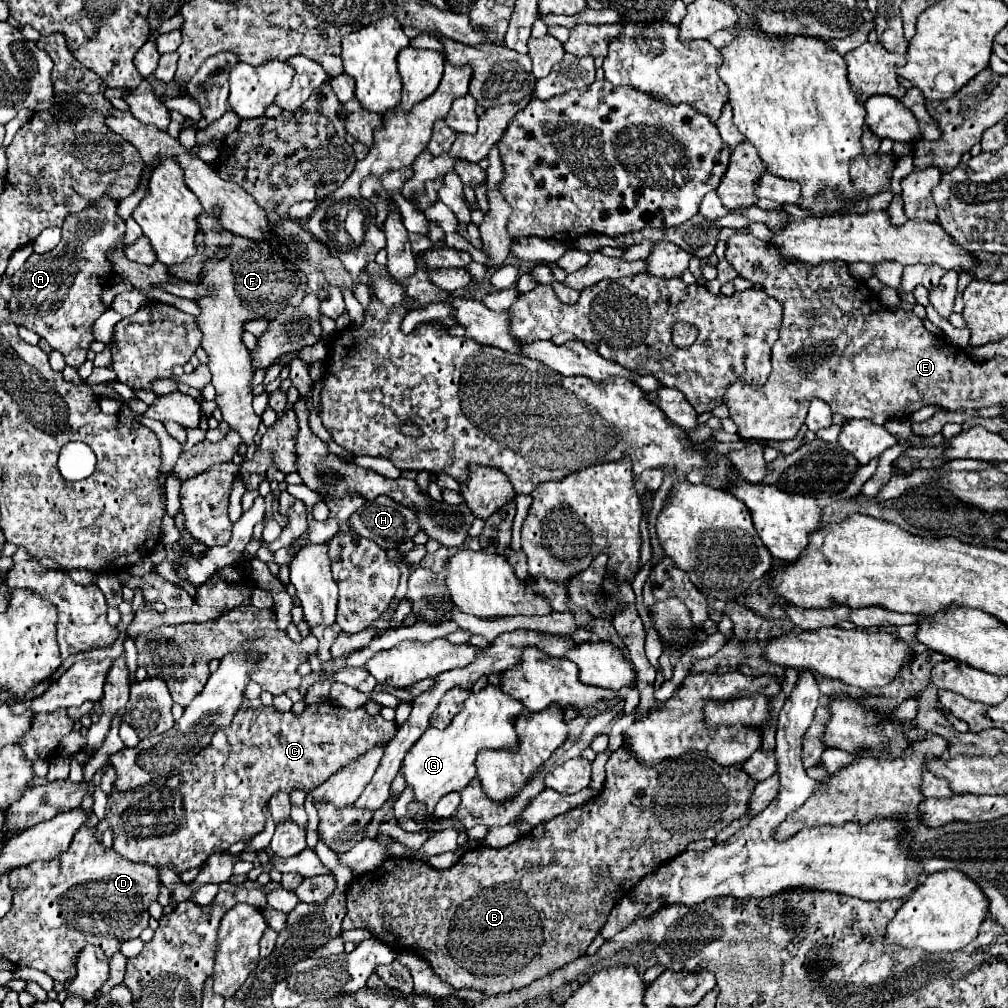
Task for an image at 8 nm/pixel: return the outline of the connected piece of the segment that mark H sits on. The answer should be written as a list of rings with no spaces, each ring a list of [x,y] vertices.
[[[377,496],[375,500],[367,500],[355,516],[349,520],[351,528],[359,532],[359,536],[377,542],[379,548],[393,550],[401,546],[401,542],[411,540],[419,528],[419,514],[403,506],[389,496]]]

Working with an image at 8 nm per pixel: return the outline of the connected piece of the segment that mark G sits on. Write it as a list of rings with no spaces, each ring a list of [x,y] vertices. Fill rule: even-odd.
[[[487,684],[479,692],[471,692],[465,700],[465,708],[453,718],[445,730],[433,726],[423,732],[415,742],[415,748],[407,752],[403,760],[403,774],[409,786],[415,790],[415,800],[427,804],[427,812],[433,812],[439,798],[449,792],[463,790],[475,778],[475,756],[479,750],[519,750],[519,738],[515,732],[517,716],[523,712],[523,704],[499,686]]]

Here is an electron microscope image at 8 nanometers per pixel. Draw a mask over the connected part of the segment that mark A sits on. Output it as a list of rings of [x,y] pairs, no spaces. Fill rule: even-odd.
[[[99,200],[99,204],[87,212],[79,212],[79,216],[67,216],[63,224],[63,238],[61,242],[45,254],[31,254],[27,262],[13,274],[11,288],[13,296],[9,300],[11,318],[17,326],[25,326],[39,334],[43,340],[49,342],[49,346],[65,356],[65,362],[73,368],[77,368],[87,358],[89,344],[95,340],[91,334],[93,322],[105,312],[105,306],[101,302],[101,290],[105,284],[111,282],[111,264],[107,264],[105,252],[111,248],[111,244],[117,244],[119,238],[125,234],[125,222],[117,216],[117,204],[115,200]]]

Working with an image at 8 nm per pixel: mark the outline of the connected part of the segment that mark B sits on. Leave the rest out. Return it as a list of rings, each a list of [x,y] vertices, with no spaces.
[[[623,744],[607,760],[607,780],[605,780],[603,790],[595,796],[593,802],[587,802],[587,804],[573,808],[573,810],[569,810],[569,812],[565,812],[565,814],[561,814],[561,816],[557,816],[557,818],[553,818],[545,824],[535,826],[531,832],[523,834],[517,842],[513,842],[505,848],[489,848],[489,846],[471,848],[459,858],[457,864],[453,864],[447,870],[437,870],[437,868],[433,868],[427,862],[417,860],[417,858],[387,858],[387,862],[381,864],[371,874],[367,872],[367,874],[353,878],[347,892],[345,892],[347,916],[343,920],[343,930],[365,928],[365,930],[371,932],[373,938],[389,944],[397,952],[407,950],[407,952],[415,952],[415,954],[423,956],[423,960],[427,960],[431,964],[433,972],[443,982],[451,984],[455,990],[473,988],[473,990],[479,990],[487,996],[519,990],[519,988],[563,968],[565,964],[581,958],[587,952],[593,938],[597,936],[597,932],[601,930],[601,926],[605,924],[611,908],[625,894],[631,892],[631,884],[635,884],[635,880],[639,880],[639,876],[643,876],[643,872],[651,872],[651,868],[655,868],[655,864],[665,864],[667,860],[679,856],[681,852],[685,852],[687,844],[691,844],[695,840],[713,838],[717,832],[721,832],[733,820],[747,814],[749,800],[751,800],[751,794],[753,794],[757,784],[759,782],[755,778],[751,778],[741,766],[721,766],[721,764],[715,764],[715,760],[711,760],[707,756],[699,756],[699,754],[683,754],[679,758],[667,758],[667,760],[655,764],[655,766],[643,766]]]

